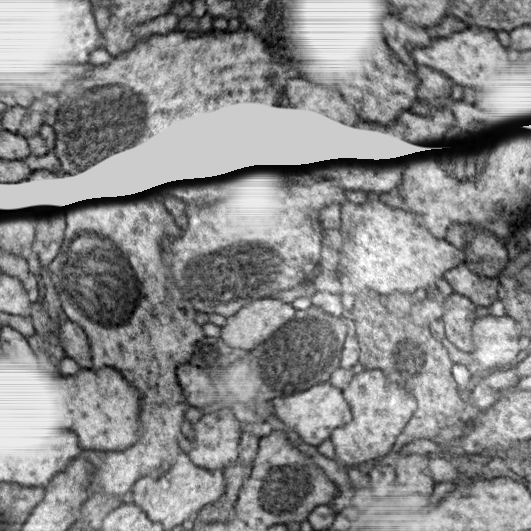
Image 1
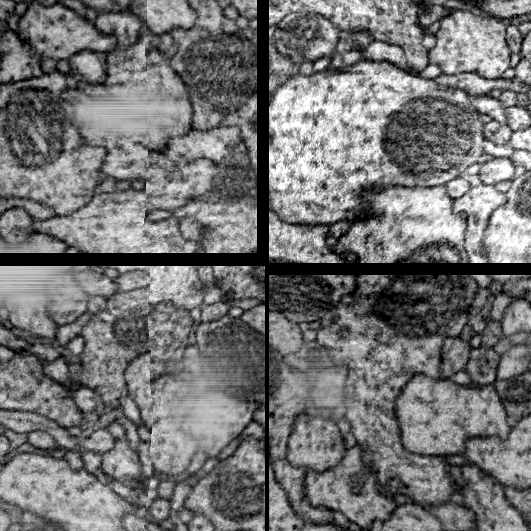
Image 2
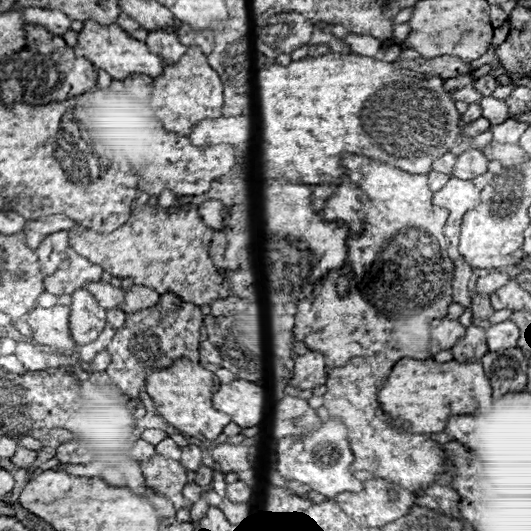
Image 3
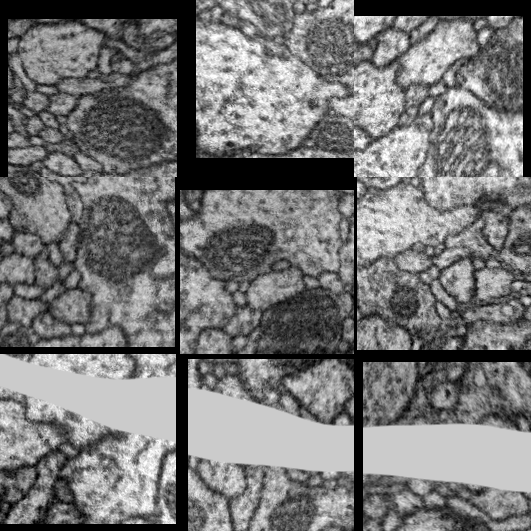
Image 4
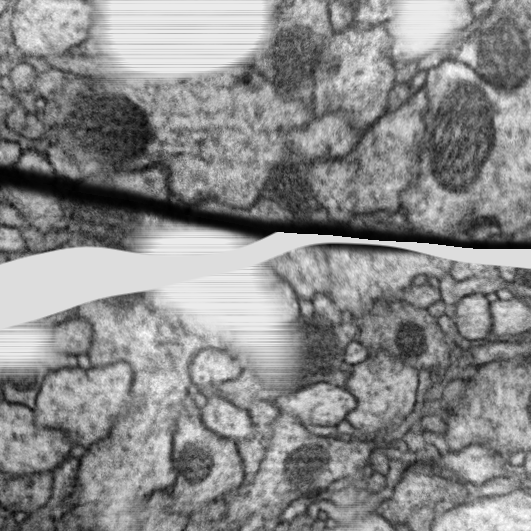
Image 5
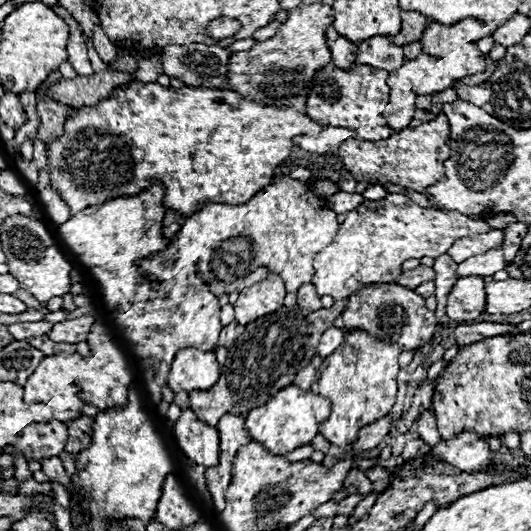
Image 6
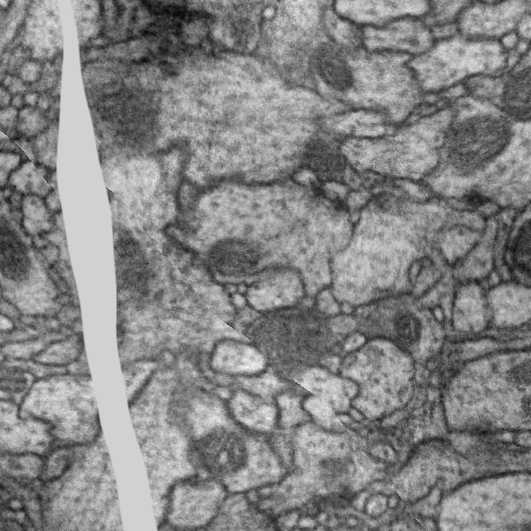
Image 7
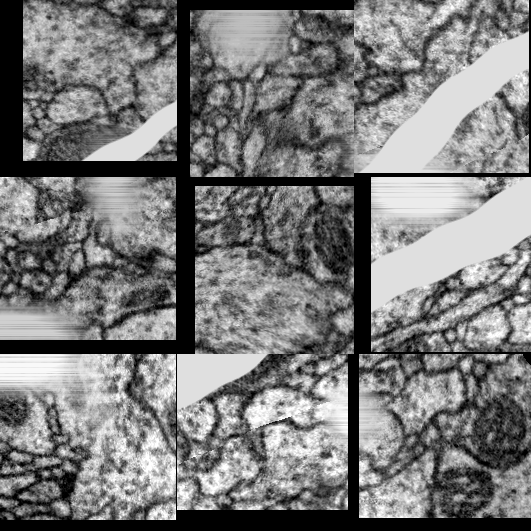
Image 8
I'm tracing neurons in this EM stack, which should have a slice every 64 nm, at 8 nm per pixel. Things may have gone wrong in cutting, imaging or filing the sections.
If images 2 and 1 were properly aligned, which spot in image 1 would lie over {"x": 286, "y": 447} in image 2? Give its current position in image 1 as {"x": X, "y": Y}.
{"x": 241, "y": 439}

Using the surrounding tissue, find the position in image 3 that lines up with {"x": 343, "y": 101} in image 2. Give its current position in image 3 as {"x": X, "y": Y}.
{"x": 318, "y": 84}

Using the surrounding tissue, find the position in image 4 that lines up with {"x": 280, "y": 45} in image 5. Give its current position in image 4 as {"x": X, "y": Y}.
{"x": 319, "y": 36}

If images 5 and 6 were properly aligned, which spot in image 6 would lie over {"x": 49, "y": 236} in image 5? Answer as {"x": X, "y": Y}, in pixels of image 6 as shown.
{"x": 52, "y": 301}

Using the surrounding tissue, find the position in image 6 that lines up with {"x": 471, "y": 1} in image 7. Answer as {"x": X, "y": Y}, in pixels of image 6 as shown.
{"x": 431, "y": 23}

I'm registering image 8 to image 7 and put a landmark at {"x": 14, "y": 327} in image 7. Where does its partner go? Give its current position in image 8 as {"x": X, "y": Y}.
{"x": 1, "y": 463}

